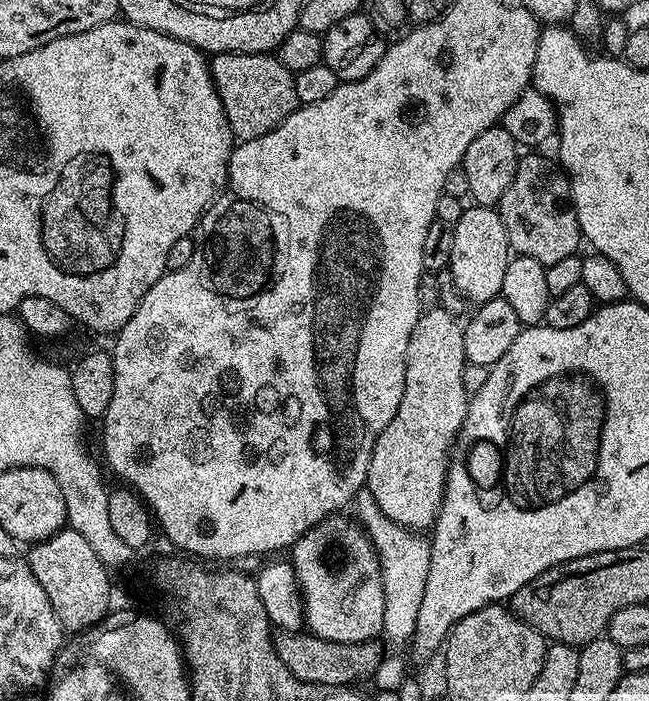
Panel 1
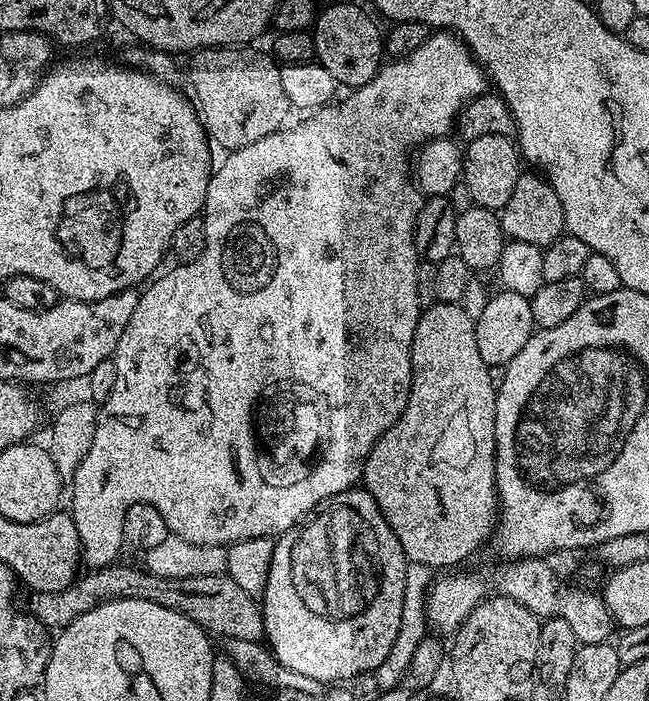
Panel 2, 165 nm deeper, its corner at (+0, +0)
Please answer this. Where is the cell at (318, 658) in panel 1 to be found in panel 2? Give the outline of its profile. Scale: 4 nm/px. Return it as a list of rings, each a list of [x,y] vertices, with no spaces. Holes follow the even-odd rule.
[[[113,562],[105,568],[89,571],[87,573],[89,576],[81,575],[76,583],[61,592],[32,592],[28,604],[26,603],[27,611],[38,622],[42,622],[45,628],[59,630],[70,626],[74,618],[82,618],[82,614],[90,614],[90,610],[106,602],[119,600],[158,602],[158,606],[166,606],[168,610],[184,612],[213,637],[224,636],[225,641],[264,640],[264,609],[261,601],[255,596],[246,594],[246,590],[238,587],[238,582],[234,582],[234,578],[225,573],[167,580],[148,571],[144,566],[135,568],[132,564],[124,563]]]

